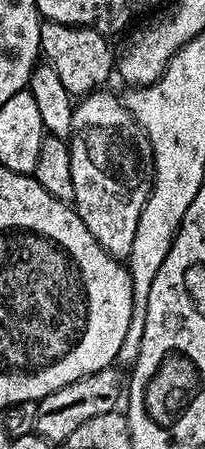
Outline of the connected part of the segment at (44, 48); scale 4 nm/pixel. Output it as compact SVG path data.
M52 20L41 22L40 51L57 70L58 77L64 83L67 92L73 96L84 96L98 91L115 68L115 54L107 42L108 37L92 28L73 27Z

